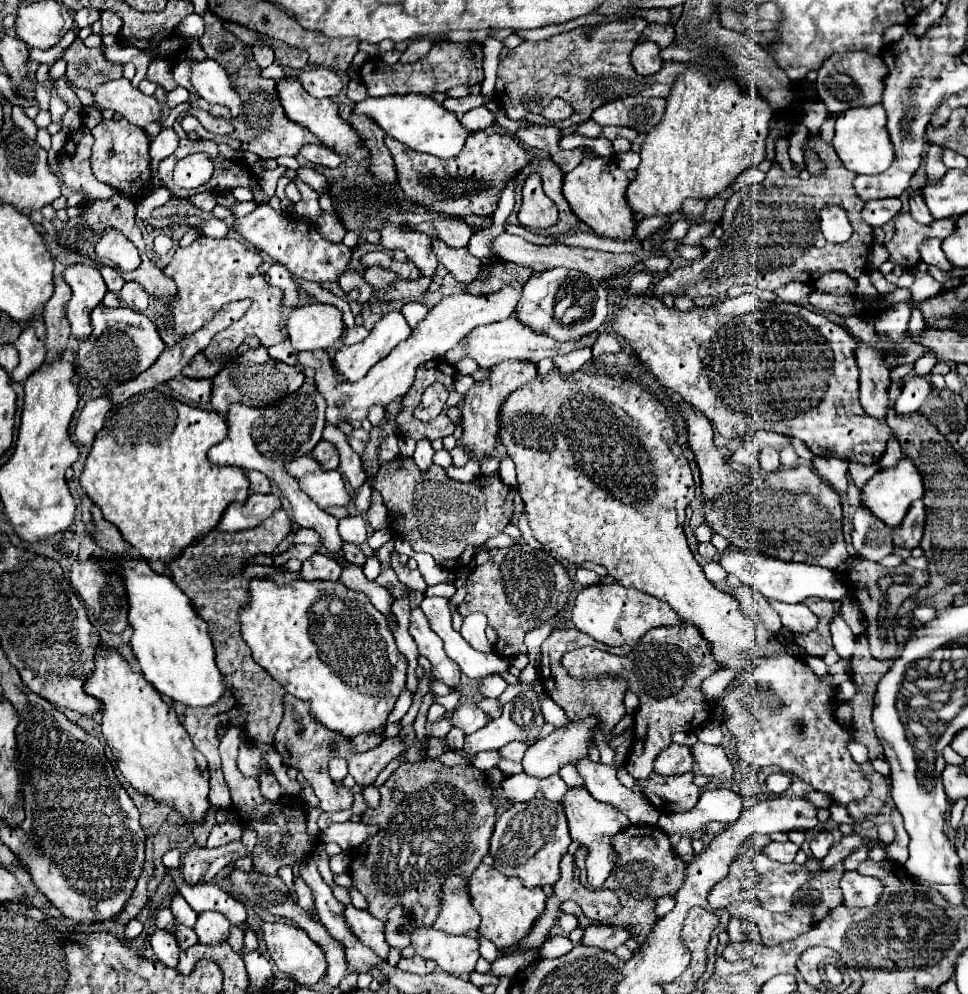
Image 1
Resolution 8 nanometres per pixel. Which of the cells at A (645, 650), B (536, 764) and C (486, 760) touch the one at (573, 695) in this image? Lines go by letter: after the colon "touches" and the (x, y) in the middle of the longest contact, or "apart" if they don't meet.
A: touches (565, 669)
B: touches (587, 717)
C: apart

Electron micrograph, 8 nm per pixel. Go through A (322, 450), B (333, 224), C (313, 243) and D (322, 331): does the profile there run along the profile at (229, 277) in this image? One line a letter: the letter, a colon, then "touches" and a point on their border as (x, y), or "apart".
A: apart
B: apart
C: touches (250, 245)
D: touches (284, 324)

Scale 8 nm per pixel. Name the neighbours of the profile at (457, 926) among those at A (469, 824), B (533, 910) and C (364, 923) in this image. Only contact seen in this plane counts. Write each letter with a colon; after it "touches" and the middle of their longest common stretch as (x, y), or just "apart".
A: touches (439, 893)
B: touches (473, 906)
C: apart

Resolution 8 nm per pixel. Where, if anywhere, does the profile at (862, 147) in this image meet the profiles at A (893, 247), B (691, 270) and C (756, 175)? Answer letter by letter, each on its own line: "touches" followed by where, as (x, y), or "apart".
A: apart
B: touches (841, 161)
C: apart

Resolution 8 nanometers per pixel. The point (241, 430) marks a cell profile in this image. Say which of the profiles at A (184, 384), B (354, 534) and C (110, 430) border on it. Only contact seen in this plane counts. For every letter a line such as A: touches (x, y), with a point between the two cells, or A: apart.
A: apart
B: touches (338, 532)
C: touches (217, 444)

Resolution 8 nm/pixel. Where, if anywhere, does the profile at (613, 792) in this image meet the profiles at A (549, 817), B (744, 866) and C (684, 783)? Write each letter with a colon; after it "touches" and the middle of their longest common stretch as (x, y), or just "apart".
A: apart
B: apart
C: touches (650, 802)

